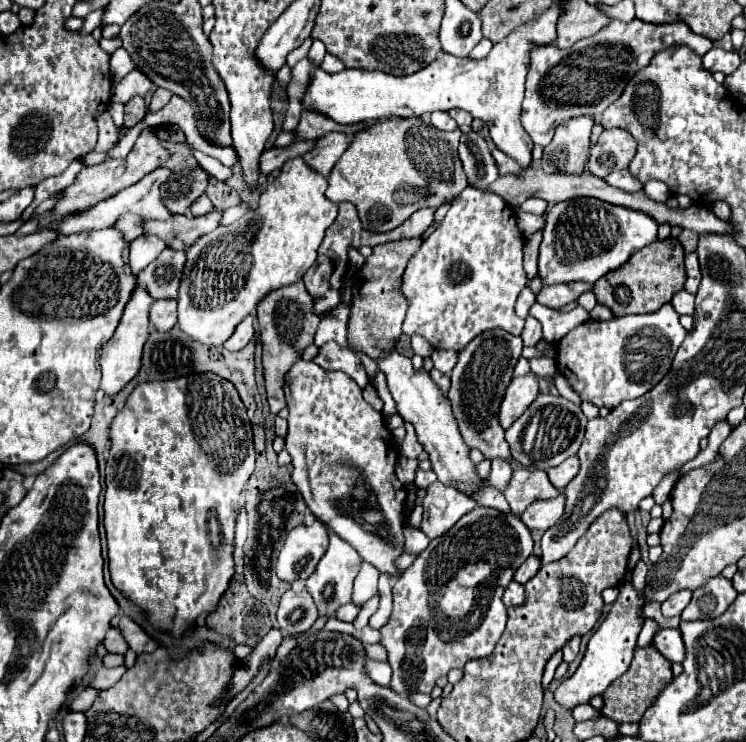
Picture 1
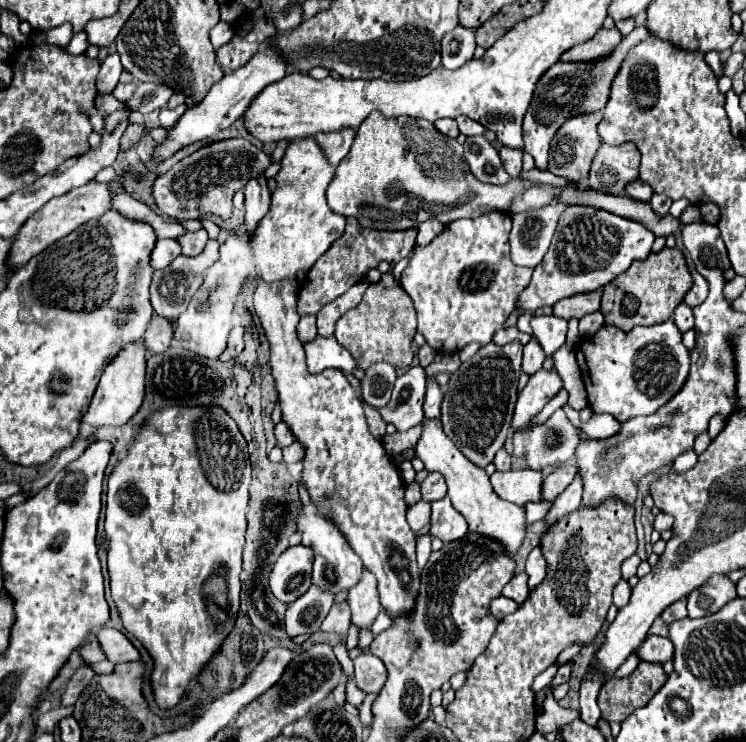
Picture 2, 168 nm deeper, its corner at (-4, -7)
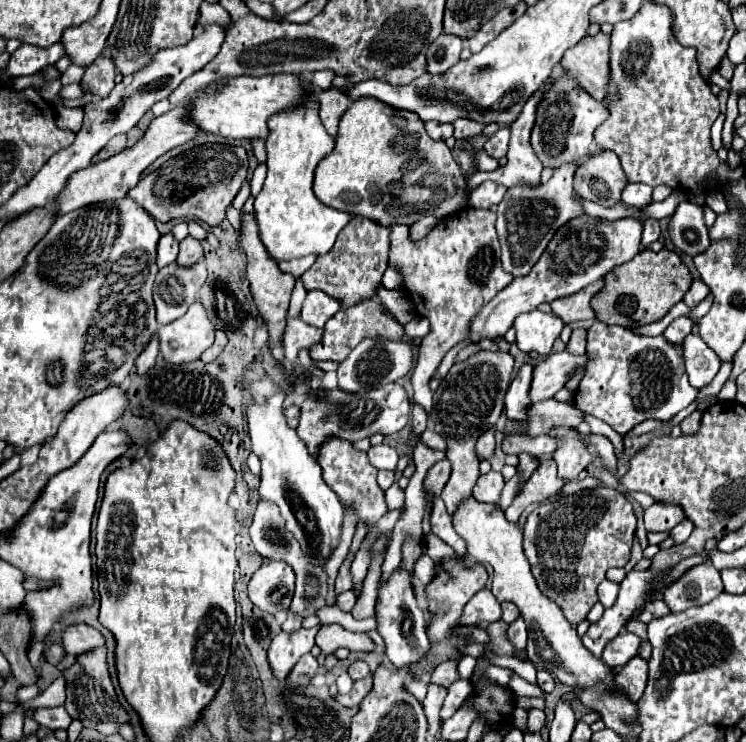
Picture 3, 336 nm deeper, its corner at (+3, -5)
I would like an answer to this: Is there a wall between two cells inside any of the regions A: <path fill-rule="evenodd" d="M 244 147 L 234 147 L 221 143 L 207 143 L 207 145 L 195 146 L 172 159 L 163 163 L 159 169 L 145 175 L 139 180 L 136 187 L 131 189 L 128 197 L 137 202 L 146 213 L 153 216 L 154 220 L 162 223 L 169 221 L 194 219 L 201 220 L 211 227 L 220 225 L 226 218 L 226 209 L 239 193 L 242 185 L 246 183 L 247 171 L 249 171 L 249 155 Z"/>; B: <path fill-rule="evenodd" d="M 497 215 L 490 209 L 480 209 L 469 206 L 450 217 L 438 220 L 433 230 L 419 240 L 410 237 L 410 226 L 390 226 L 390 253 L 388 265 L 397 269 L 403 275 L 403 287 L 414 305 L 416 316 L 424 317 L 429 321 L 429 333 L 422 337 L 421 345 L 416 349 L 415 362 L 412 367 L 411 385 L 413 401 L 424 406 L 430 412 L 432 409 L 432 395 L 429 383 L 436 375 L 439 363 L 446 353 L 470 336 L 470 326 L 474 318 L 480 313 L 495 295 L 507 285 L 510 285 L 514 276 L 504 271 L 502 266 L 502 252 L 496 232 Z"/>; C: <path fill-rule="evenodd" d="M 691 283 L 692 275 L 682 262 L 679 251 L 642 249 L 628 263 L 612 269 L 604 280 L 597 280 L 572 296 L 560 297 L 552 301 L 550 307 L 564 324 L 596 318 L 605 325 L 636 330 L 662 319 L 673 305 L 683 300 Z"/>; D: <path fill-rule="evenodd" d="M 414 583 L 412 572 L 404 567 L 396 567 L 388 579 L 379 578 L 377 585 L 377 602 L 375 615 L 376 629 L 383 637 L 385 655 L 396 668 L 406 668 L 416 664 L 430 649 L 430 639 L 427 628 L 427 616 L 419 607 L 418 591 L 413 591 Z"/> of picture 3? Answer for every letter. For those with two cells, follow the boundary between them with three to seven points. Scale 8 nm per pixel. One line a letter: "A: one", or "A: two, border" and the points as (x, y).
A: one
B: one
C: two, border (604, 280), (601, 288), (589, 302), (595, 317)
D: one

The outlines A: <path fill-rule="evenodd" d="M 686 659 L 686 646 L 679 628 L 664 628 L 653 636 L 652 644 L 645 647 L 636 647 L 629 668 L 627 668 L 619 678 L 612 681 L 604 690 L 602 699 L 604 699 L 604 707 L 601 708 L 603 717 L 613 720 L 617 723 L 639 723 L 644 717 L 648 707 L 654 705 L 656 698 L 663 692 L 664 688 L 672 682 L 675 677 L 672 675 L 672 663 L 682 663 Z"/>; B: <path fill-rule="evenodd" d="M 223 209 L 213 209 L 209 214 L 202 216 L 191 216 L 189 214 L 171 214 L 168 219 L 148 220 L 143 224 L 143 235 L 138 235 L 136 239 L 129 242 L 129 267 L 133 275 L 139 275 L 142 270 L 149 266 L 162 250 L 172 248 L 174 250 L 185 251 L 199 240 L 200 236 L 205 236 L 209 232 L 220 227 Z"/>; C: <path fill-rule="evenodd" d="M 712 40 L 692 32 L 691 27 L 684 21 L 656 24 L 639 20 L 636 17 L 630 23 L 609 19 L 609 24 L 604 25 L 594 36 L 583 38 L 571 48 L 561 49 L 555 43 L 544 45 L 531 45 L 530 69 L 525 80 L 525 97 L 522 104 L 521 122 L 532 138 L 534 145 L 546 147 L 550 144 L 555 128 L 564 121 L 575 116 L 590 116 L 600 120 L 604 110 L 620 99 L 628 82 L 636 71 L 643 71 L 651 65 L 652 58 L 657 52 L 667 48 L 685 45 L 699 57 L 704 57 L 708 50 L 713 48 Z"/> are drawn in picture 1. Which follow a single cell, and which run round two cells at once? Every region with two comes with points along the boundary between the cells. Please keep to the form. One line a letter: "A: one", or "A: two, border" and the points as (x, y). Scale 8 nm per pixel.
A: two, border (653, 643), (667, 659), (673, 662)
B: two, border (143, 234), (155, 235), (166, 246)
C: one

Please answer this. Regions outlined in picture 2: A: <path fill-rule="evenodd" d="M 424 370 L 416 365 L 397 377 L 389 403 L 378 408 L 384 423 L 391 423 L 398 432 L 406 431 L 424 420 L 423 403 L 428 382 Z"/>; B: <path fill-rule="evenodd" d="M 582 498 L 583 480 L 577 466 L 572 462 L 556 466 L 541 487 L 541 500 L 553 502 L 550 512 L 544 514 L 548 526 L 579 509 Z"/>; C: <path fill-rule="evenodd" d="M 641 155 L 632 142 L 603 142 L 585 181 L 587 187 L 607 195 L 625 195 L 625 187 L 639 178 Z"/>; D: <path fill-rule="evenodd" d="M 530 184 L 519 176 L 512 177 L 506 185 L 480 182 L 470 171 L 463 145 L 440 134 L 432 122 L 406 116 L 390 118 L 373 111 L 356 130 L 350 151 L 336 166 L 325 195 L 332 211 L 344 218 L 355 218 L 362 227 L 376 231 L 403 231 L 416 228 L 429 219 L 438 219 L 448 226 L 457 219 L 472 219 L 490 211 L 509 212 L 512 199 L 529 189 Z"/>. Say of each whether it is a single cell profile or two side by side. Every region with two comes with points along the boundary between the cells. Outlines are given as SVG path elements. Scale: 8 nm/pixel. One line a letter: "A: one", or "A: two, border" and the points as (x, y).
A: one
B: two, border (578, 472), (565, 489), (552, 501)
C: one
D: one

